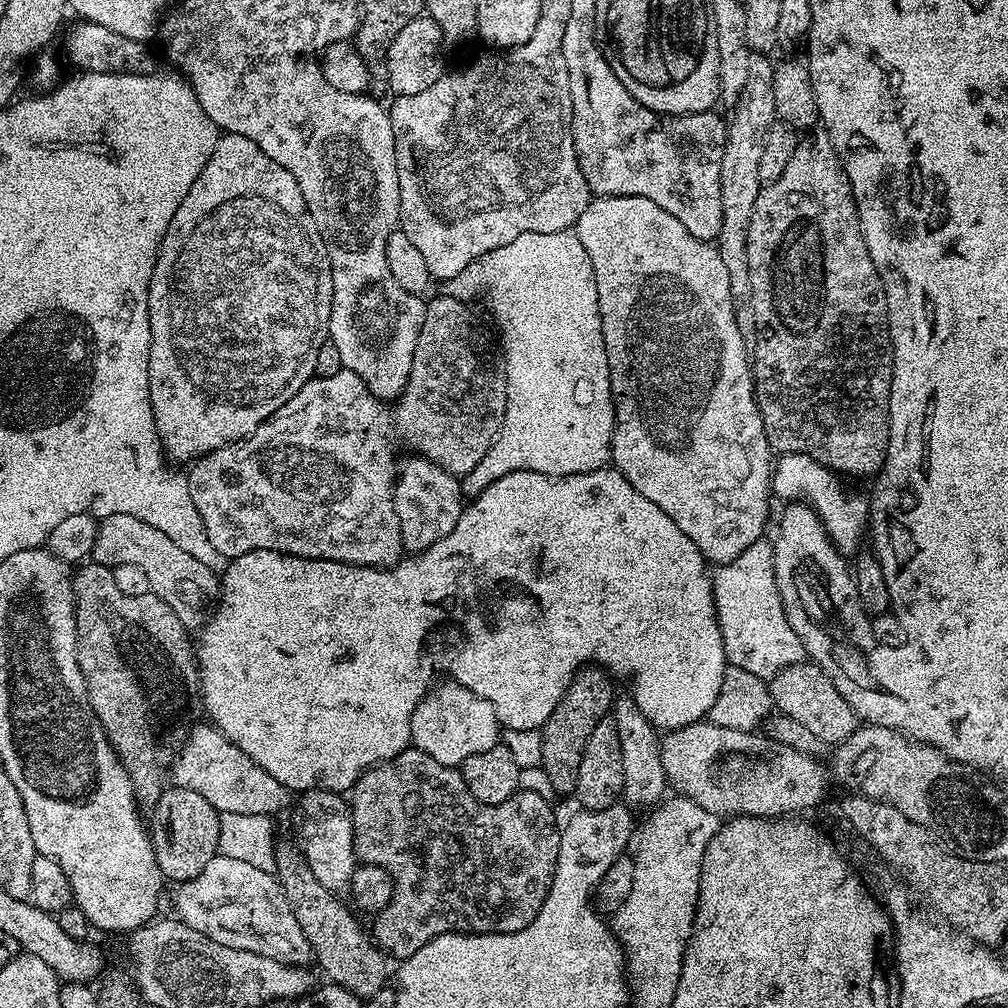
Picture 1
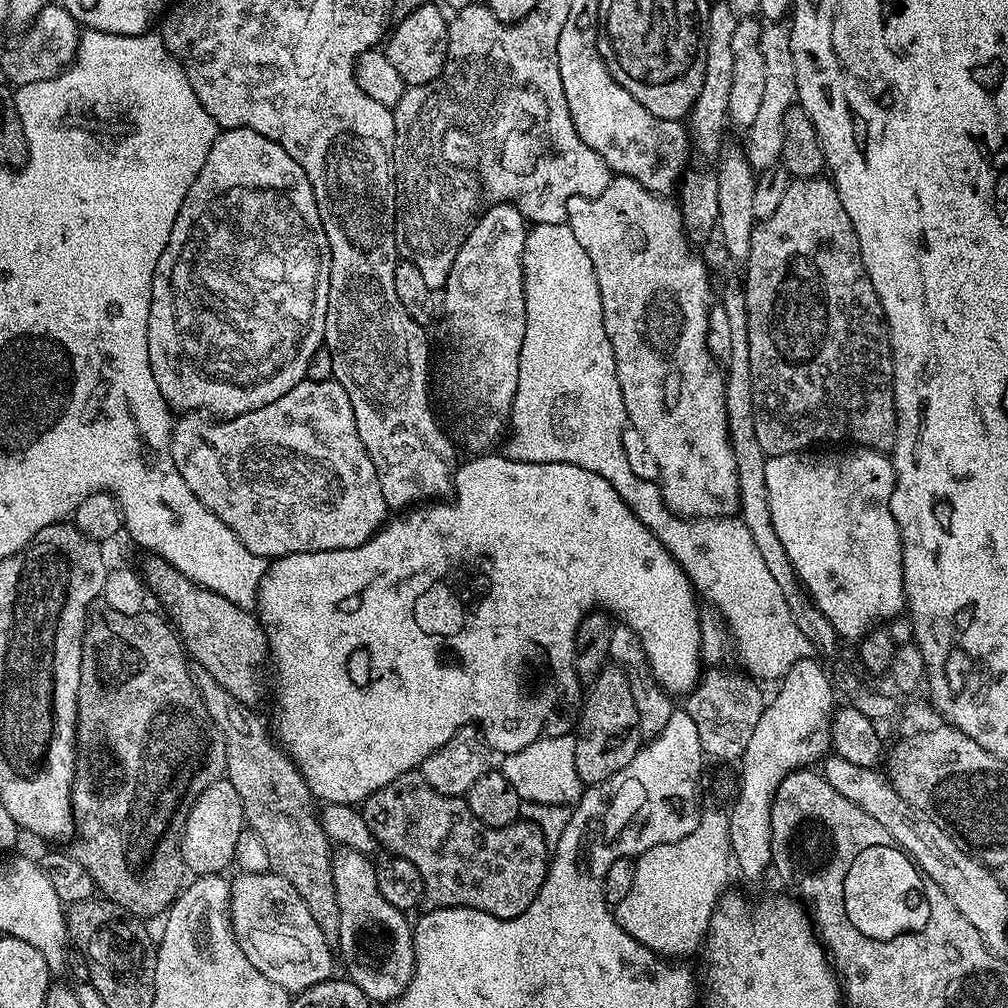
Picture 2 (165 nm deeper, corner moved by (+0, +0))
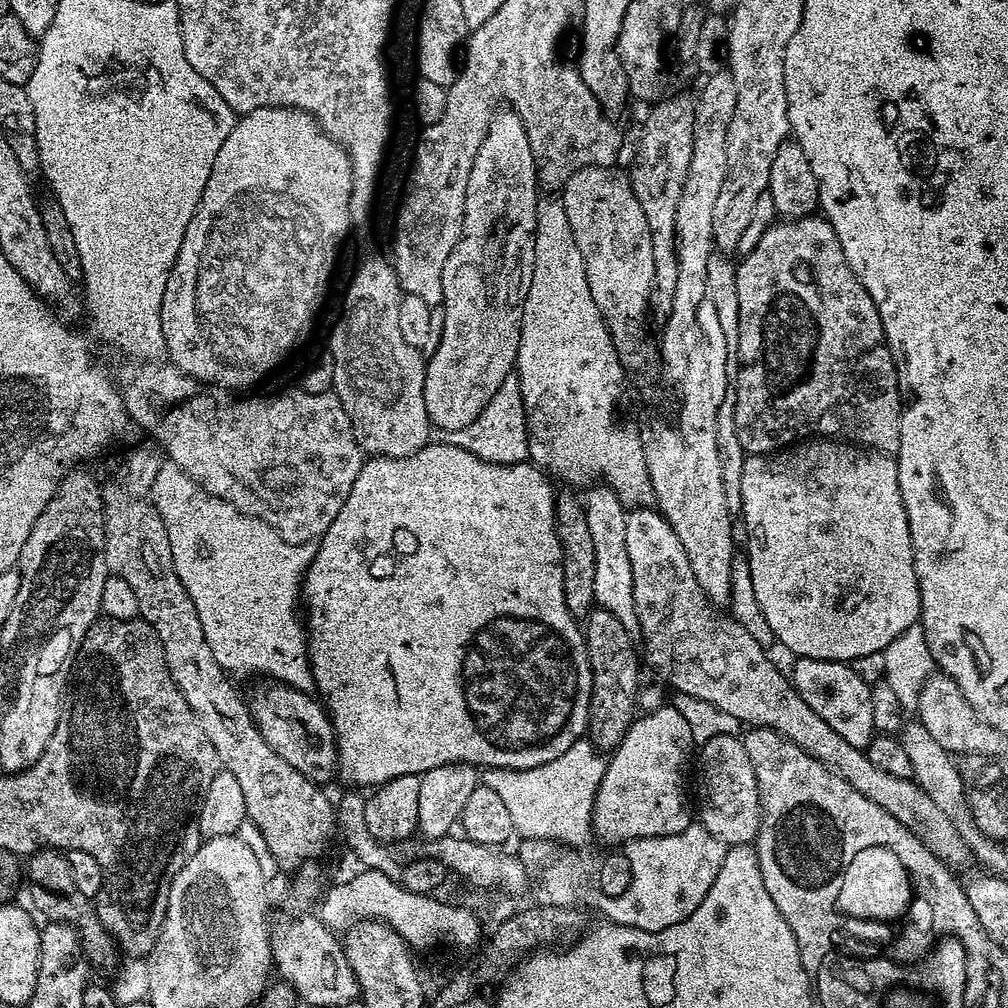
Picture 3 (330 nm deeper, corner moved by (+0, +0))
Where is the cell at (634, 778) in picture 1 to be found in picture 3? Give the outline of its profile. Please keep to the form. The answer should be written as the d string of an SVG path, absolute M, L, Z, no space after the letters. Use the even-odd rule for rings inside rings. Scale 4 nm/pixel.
M607 486L591 487L586 494L586 507L590 535L594 538L594 592L597 605L612 612L614 618L618 618L618 622L622 622L628 632L639 633L640 622L634 600L634 574L628 549L629 509L620 501L616 491Z

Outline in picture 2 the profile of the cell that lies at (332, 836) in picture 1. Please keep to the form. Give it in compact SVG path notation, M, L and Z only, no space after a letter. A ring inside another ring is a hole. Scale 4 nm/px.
M341 847L332 857L334 890L340 915L338 956L344 959L347 979L368 995L369 1001L396 1000L408 988L416 969L413 925L401 909L390 906L378 890L376 864L361 852Z

